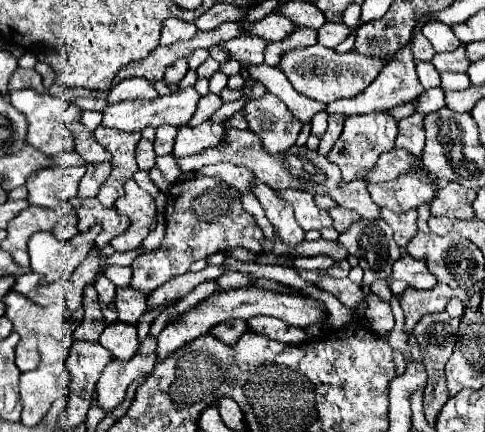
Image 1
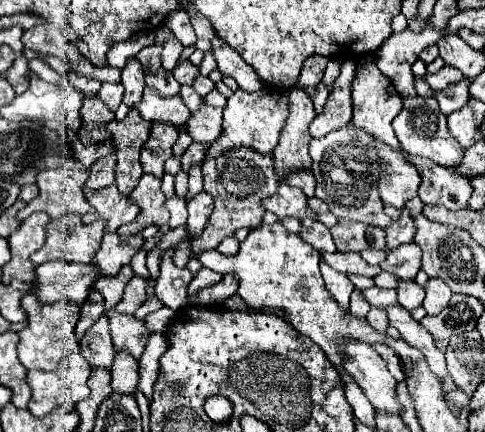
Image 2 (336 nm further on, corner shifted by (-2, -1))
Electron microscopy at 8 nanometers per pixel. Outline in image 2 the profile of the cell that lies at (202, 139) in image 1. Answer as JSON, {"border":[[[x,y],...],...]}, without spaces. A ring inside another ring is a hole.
{"border":[[[152,87],[144,89],[144,97],[142,101],[136,105],[136,109],[140,111],[140,115],[148,121],[162,121],[162,123],[170,123],[176,129],[184,129],[186,121],[190,119],[190,109],[184,105],[182,97],[160,97]]]}

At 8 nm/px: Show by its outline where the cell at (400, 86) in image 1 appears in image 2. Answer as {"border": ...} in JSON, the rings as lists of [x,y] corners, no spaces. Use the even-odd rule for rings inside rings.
{"border":[[[444,66],[438,73],[426,75],[424,81],[430,85],[432,91],[442,91],[450,85],[454,85],[454,81],[460,81],[464,75],[458,73],[458,69],[450,66]]]}

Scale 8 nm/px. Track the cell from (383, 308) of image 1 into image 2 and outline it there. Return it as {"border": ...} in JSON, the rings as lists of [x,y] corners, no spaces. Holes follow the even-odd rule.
{"border":[[[322,253],[322,259],[332,267],[336,269],[338,273],[358,273],[358,275],[368,275],[368,277],[376,277],[382,269],[376,265],[368,265],[360,253]]]}

